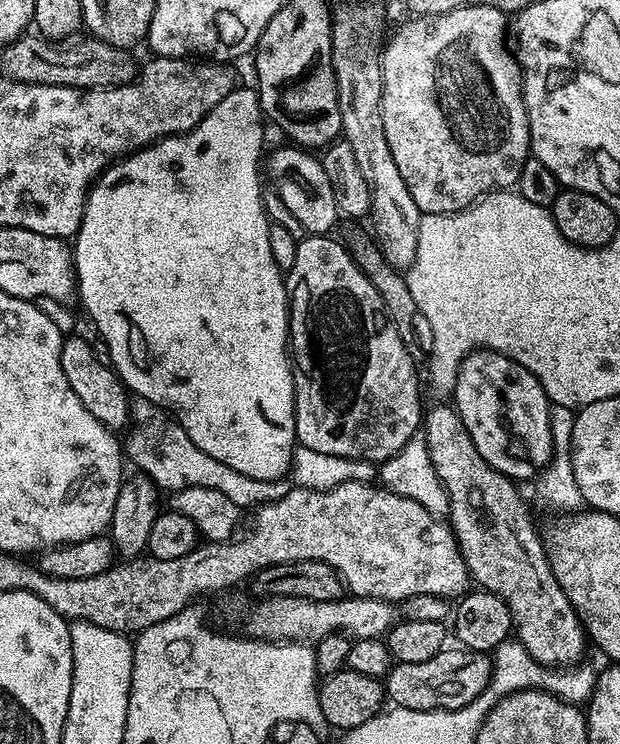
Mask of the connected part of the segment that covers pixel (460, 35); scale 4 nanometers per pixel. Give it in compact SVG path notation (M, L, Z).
M462 6L458 10L450 10L450 14L417 16L409 21L409 24L402 25L393 34L388 45L383 45L380 58L382 126L386 126L386 142L390 142L390 154L394 154L394 163L402 174L402 182L406 182L406 190L410 190L410 198L414 198L414 206L418 206L421 214L460 212L476 203L481 196L488 195L493 189L511 189L520 179L522 166L530 156L528 111L524 105L524 73L520 71L520 63L516 61L509 37L506 35L505 13L494 10L494 6Z

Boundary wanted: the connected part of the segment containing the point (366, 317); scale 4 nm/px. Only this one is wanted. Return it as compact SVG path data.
M305 235L298 246L298 255L294 258L294 266L287 273L286 284L290 289L290 356L294 361L292 377L296 387L296 442L306 450L319 450L322 454L338 454L342 458L355 460L371 460L383 462L394 454L404 452L411 442L412 435L422 428L422 407L420 408L420 380L416 377L416 364L408 353L409 345L400 337L394 322L386 314L386 306L378 294L378 290L366 278L364 271L356 265L351 252L343 243L331 240L331 235Z

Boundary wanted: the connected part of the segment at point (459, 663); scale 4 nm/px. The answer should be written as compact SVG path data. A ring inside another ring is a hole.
M463 646L445 647L444 651L434 654L434 658L421 664L393 663L386 677L386 696L397 708L410 710L426 710L432 712L436 708L442 710L458 710L474 698L481 696L492 677L491 655L483 652L469 652Z

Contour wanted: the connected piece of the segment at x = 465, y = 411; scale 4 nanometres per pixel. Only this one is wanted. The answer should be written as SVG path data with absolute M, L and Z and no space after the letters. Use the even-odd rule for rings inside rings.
M488 348L472 352L458 370L454 407L470 438L474 438L478 454L513 482L528 480L532 475L533 479L538 470L551 465L550 401L538 378L518 362Z

